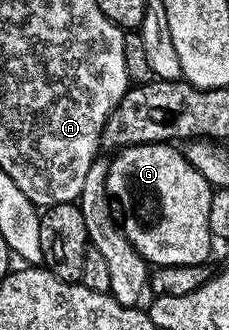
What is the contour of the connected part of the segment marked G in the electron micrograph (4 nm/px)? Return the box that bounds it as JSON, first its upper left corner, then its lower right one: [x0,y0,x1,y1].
[106,143,212,267]

